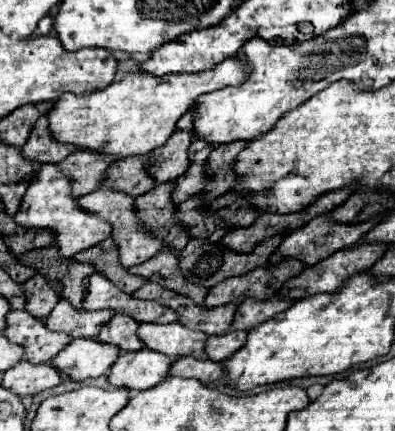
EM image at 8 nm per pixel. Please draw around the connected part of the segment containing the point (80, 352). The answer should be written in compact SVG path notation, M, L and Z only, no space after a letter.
M75 338L51 364L73 380L85 380L107 374L117 356L119 348L113 344L99 342L97 338Z

